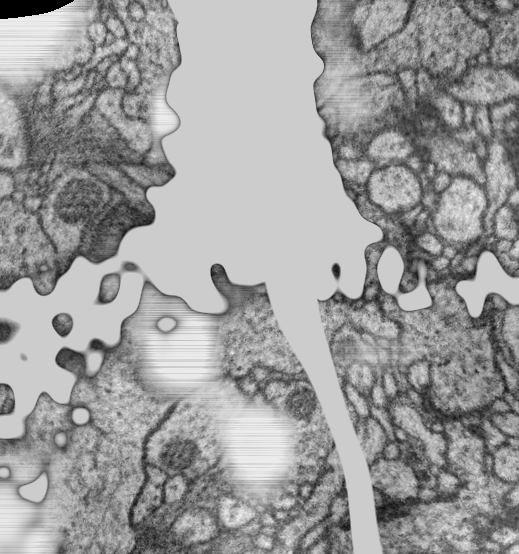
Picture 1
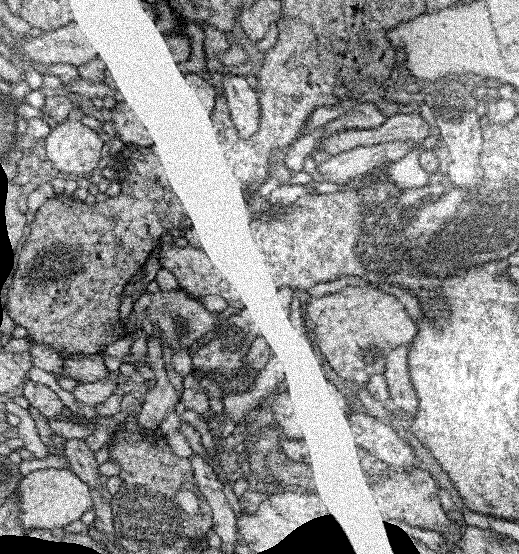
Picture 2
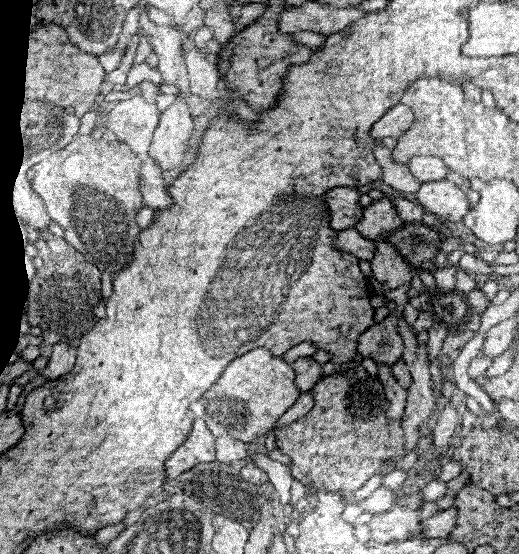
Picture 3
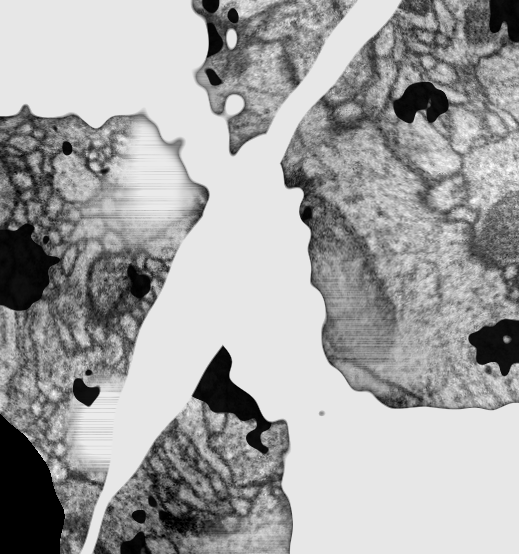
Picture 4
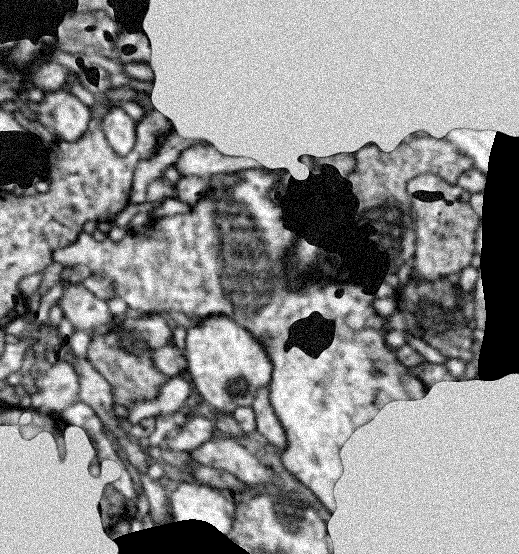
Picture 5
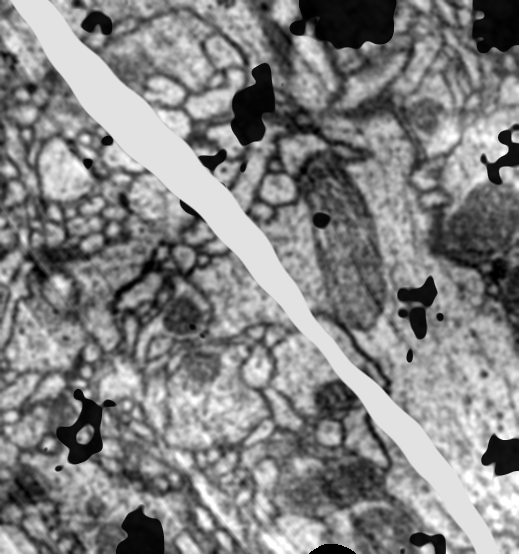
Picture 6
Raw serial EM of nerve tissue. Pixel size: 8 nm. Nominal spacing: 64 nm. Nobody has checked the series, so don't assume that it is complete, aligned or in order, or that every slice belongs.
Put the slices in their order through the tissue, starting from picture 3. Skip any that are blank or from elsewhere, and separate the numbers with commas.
3, 4, 6, 1, 5, 2

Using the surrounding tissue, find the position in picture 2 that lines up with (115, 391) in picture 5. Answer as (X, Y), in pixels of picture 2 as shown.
(214, 395)

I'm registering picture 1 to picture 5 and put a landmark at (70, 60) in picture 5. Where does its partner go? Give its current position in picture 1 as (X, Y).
(378, 126)

